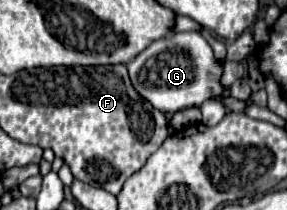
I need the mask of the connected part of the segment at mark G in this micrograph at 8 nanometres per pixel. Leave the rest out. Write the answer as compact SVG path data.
M187 31L187 33L173 33L167 35L155 43L151 43L145 51L141 51L135 59L131 59L127 63L129 67L129 75L133 81L133 87L139 91L141 97L145 97L155 109L163 111L163 113L175 113L187 107L201 107L205 101L219 101L223 103L227 97L233 97L237 101L245 101L247 99L247 83L245 81L237 81L231 87L225 87L221 83L221 75L223 75L223 65L229 59L229 55L225 59L215 59L211 45L207 43L207 39L197 33L197 31Z

